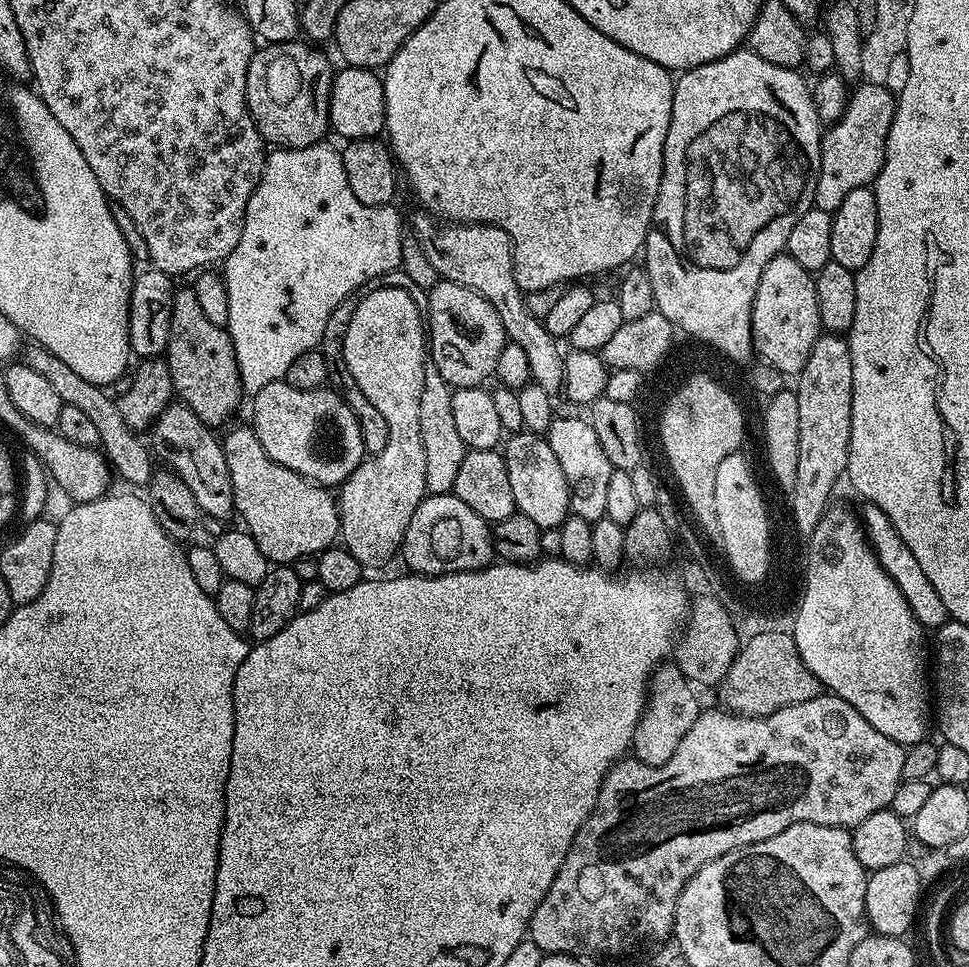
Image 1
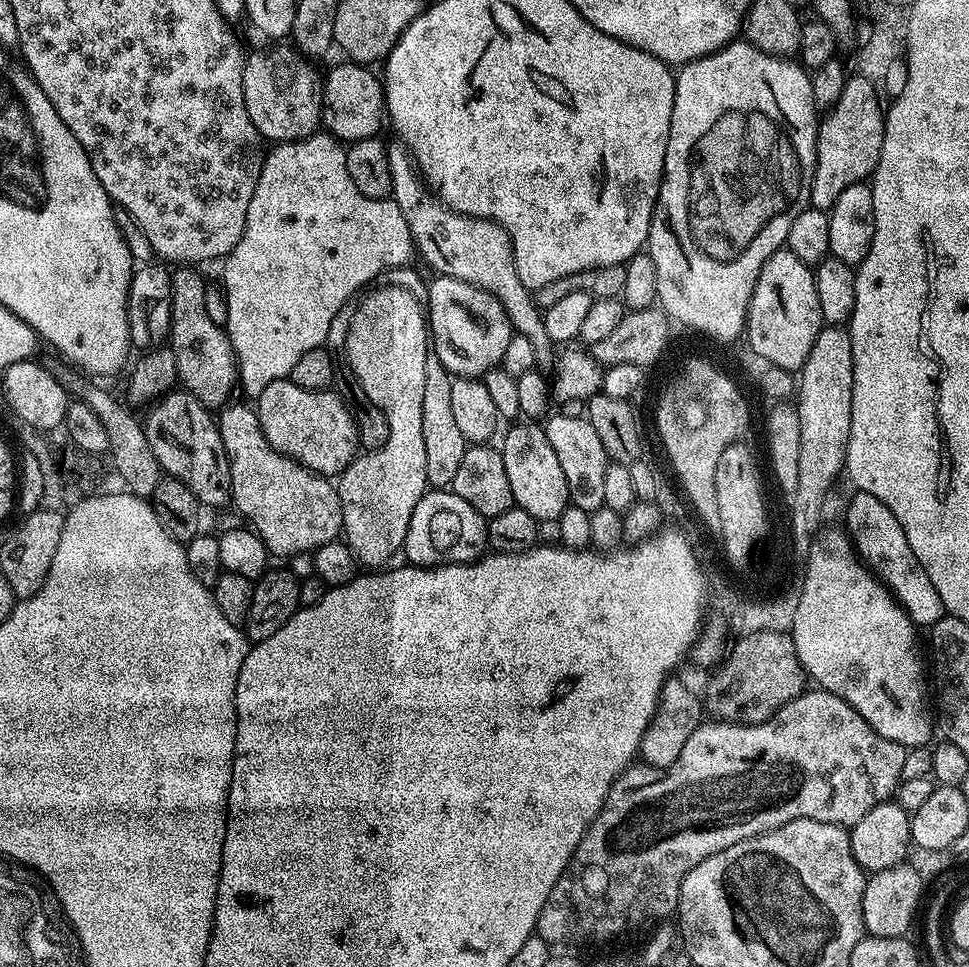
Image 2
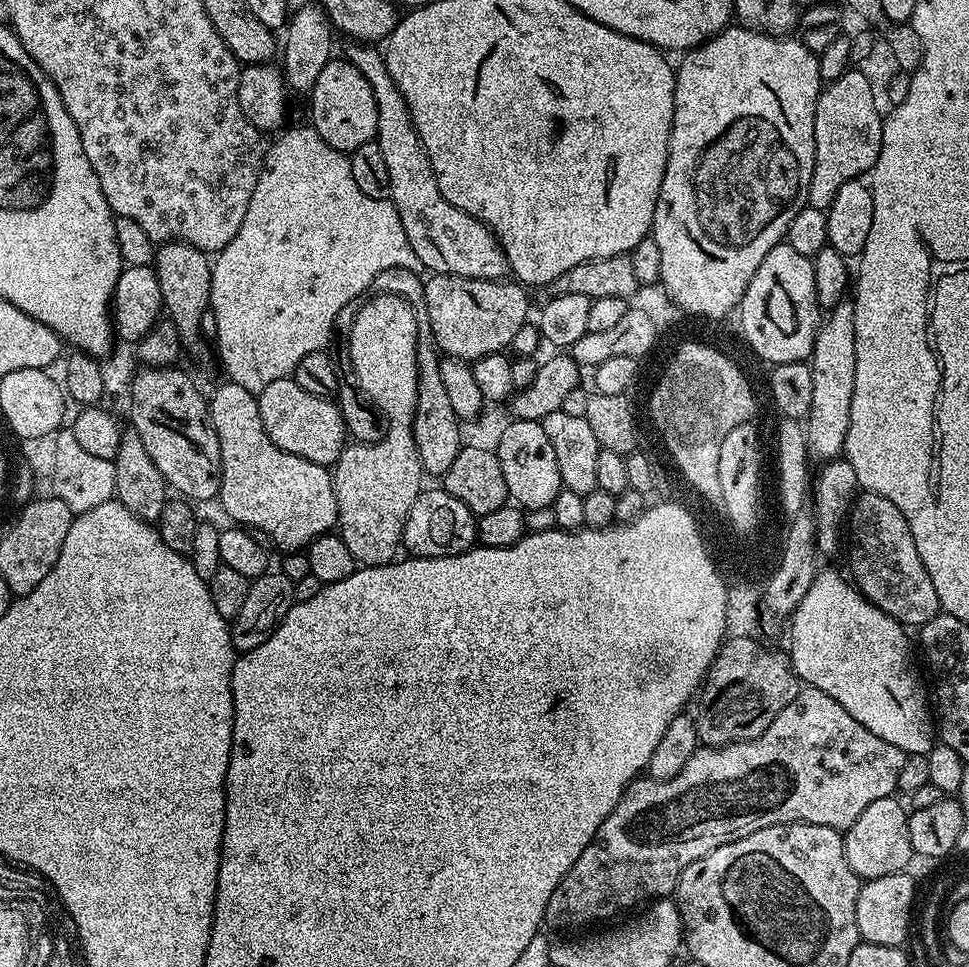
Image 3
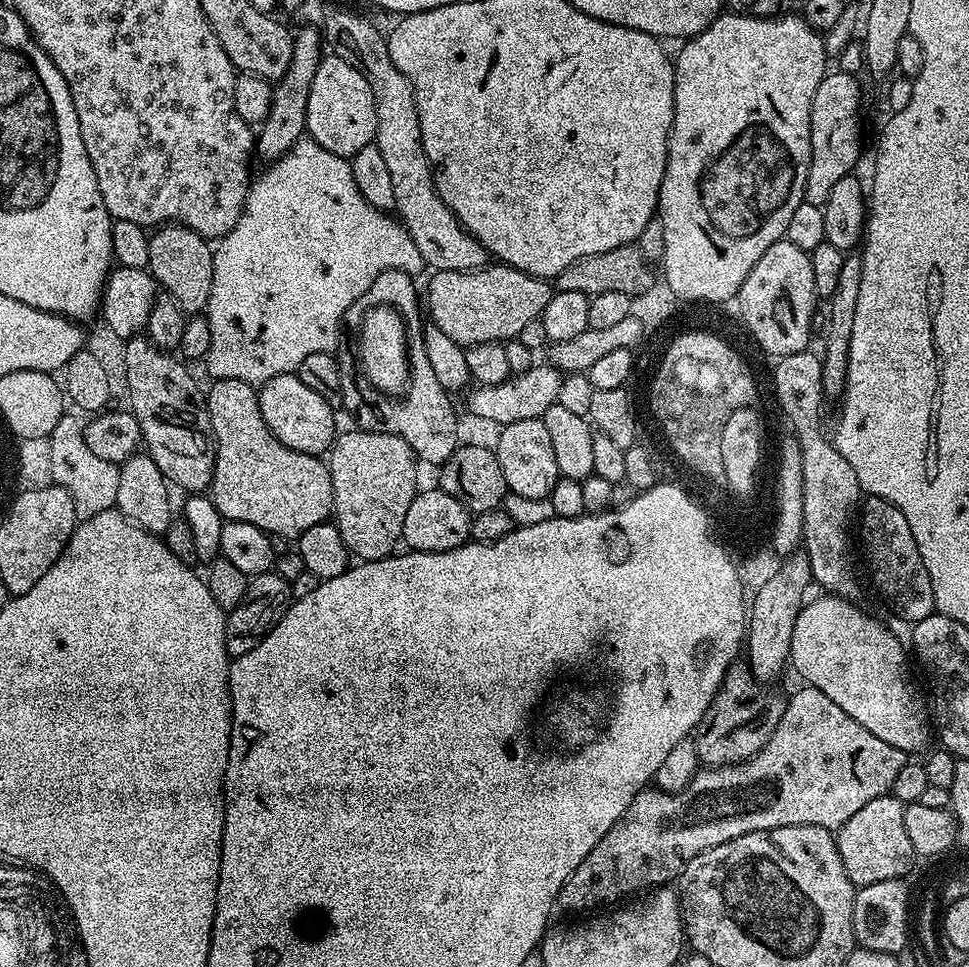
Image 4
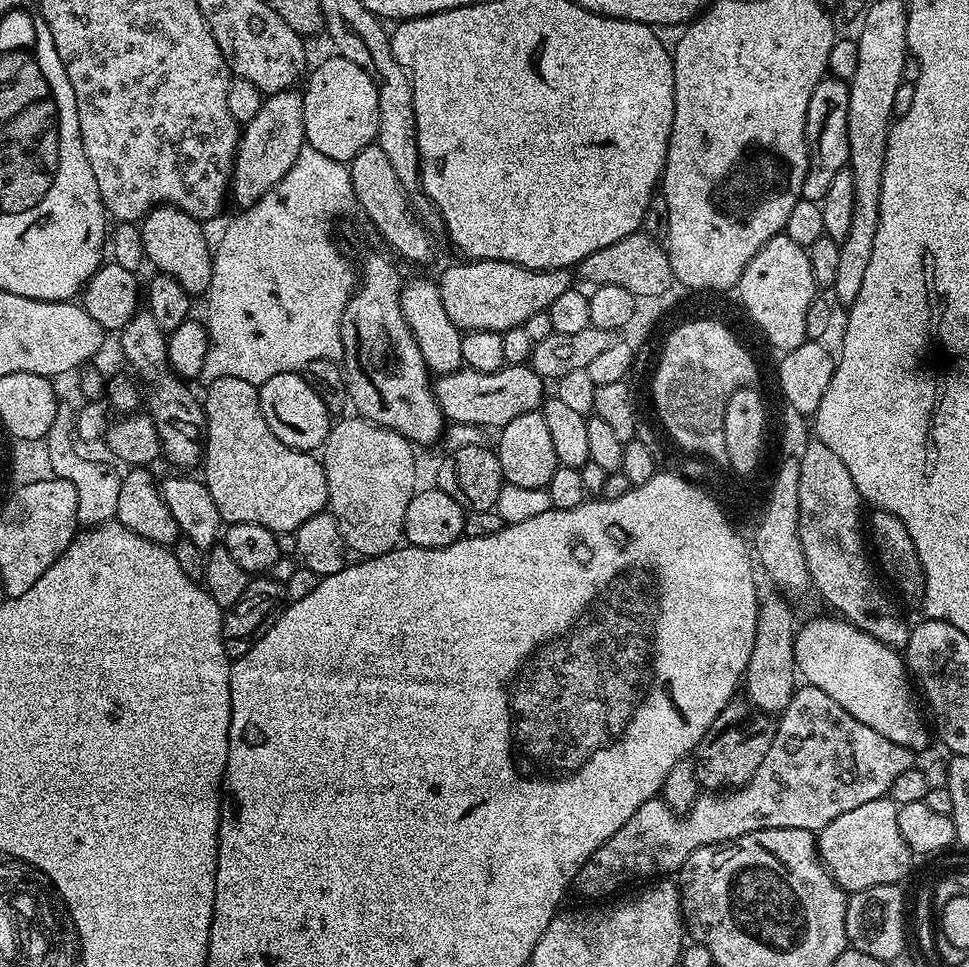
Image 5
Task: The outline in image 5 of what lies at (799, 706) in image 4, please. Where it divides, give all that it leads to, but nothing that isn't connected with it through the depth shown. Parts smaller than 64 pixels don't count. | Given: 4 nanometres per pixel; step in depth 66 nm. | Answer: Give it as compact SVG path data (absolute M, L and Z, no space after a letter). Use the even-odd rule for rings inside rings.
M805 683L797 687L786 710L779 713L774 742L770 742L770 750L766 758L762 758L762 766L754 770L749 780L739 788L705 791L683 814L660 798L638 806L638 810L626 818L626 826L606 838L606 842L602 842L602 846L598 846L598 850L586 858L574 881L575 891L580 891L584 896L608 898L615 888L631 880L671 877L679 873L686 858L690 858L690 854L694 854L694 850L703 844L720 844L723 840L733 840L759 828L797 828L819 833L820 829L830 826L834 818L855 810L865 802L888 796L890 786L894 786L894 778L914 767L912 756L913 749L898 746L898 742L878 734L878 730L870 730L870 726L858 722L854 714L846 714L846 710L842 710L842 706L838 706L830 694L822 694L822 690Z

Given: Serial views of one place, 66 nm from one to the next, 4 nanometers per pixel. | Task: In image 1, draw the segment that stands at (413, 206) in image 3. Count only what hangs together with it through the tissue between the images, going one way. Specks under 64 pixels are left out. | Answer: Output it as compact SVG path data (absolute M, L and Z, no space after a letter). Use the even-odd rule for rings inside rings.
M420 210L420 213L410 220L410 228L416 231L415 243L420 245L421 250L430 258L430 266L434 266L437 277L440 280L449 280L458 286L466 286L466 290L474 290L486 302L490 302L498 311L498 318L502 318L504 335L511 343L522 346L526 359L530 361L531 383L542 386L542 390L553 394L559 393L564 386L564 359L558 345L557 337L552 336L544 328L544 321L530 312L527 308L525 295L514 278L512 239L498 226L493 224L457 224L445 222L427 211Z

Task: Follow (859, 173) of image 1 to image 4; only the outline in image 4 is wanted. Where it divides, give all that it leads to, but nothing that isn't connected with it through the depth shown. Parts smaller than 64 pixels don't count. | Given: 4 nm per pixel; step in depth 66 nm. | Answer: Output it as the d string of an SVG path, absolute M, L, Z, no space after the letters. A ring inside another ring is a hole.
M832 70L818 82L818 90L814 90L814 102L810 106L810 166L808 181L804 187L804 203L823 208L826 198L830 198L830 190L841 178L853 175L856 163L860 160L860 84L855 75Z

